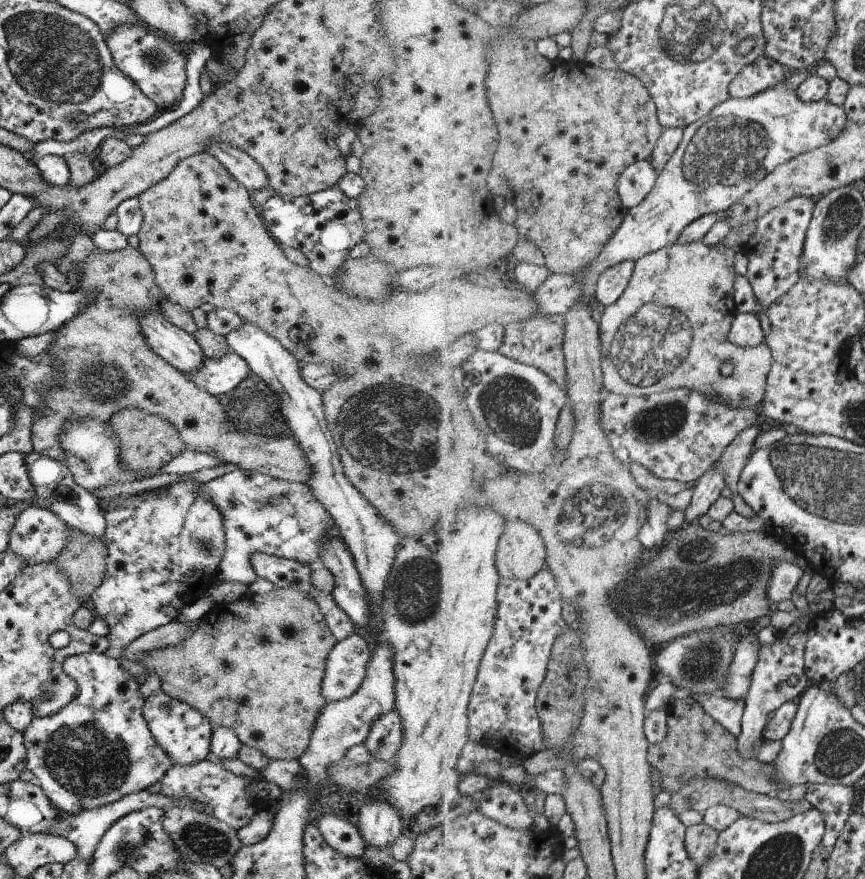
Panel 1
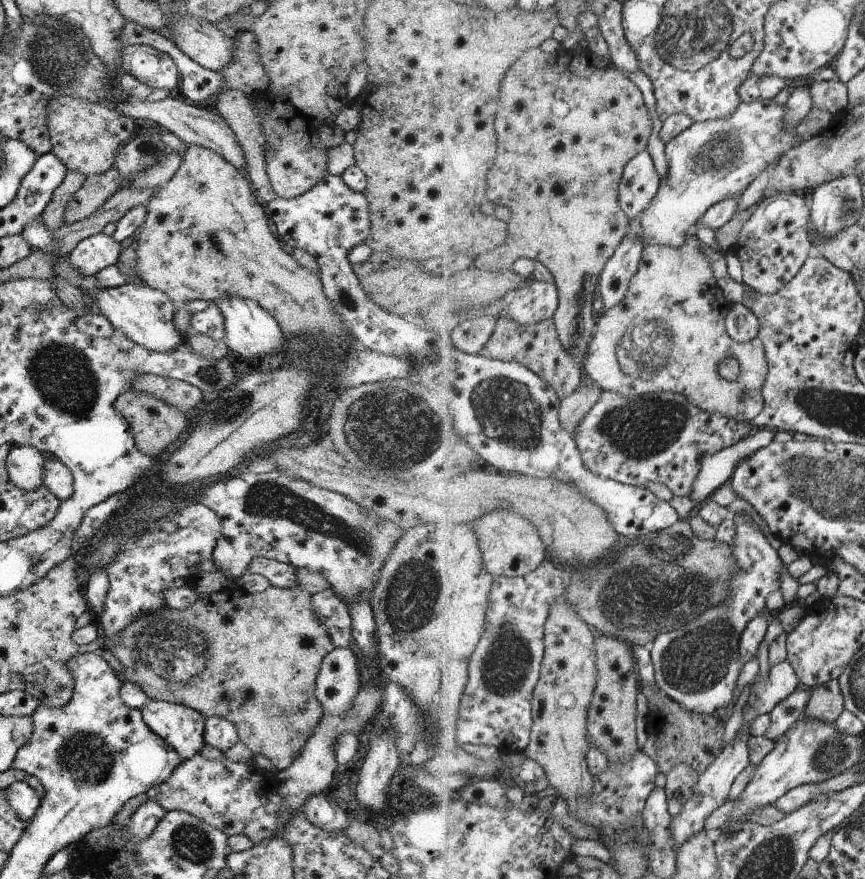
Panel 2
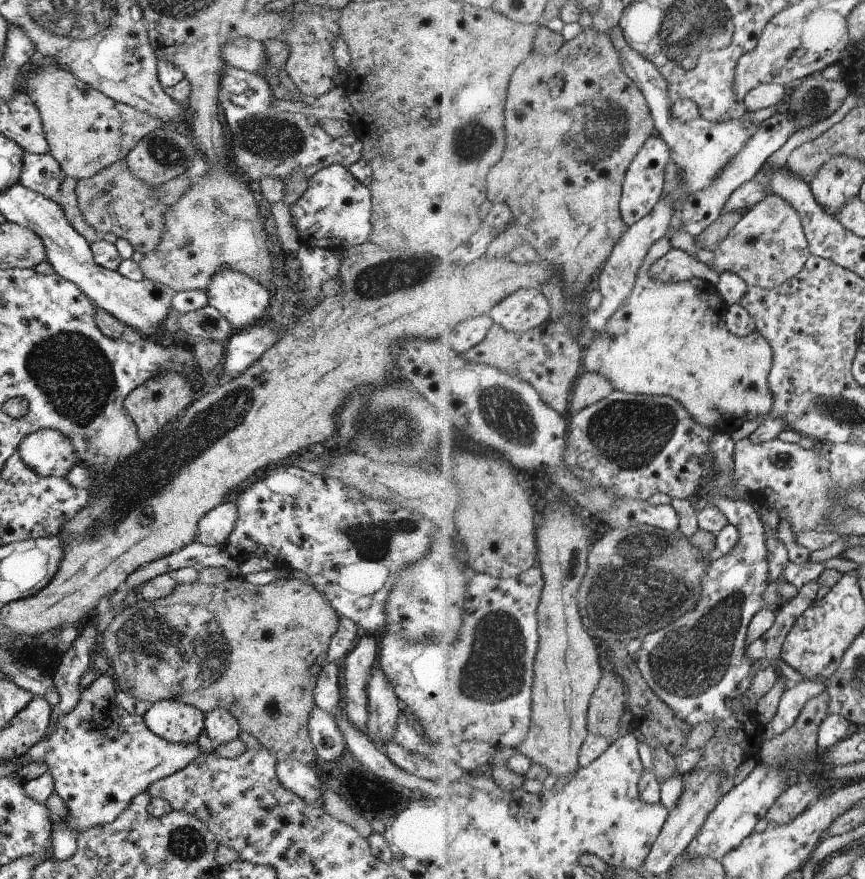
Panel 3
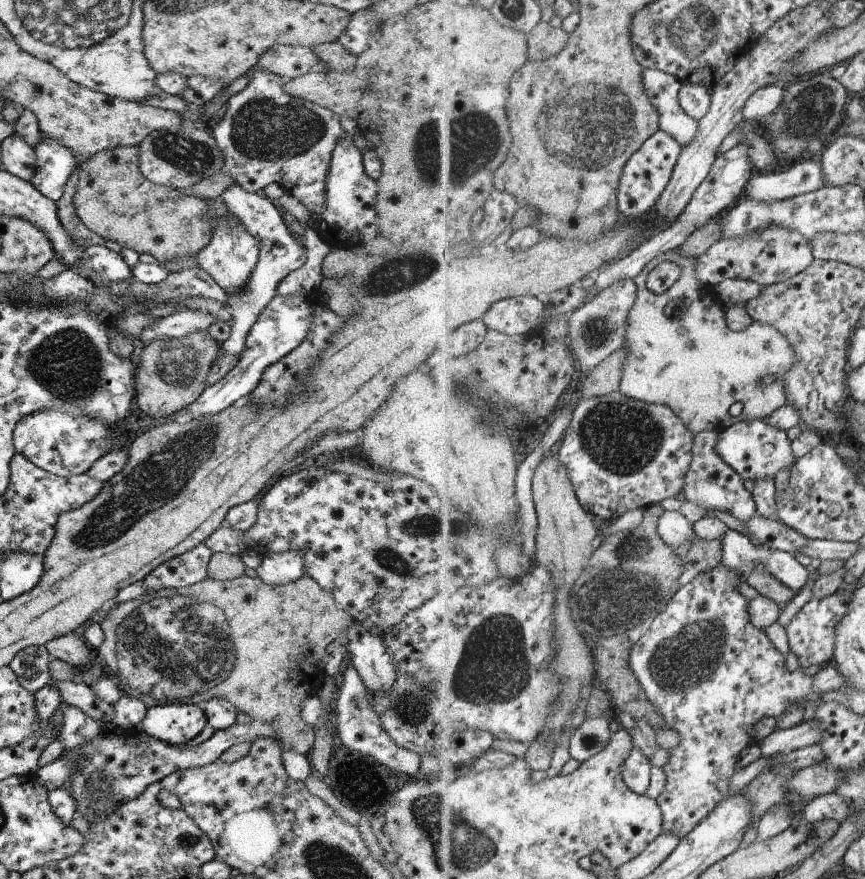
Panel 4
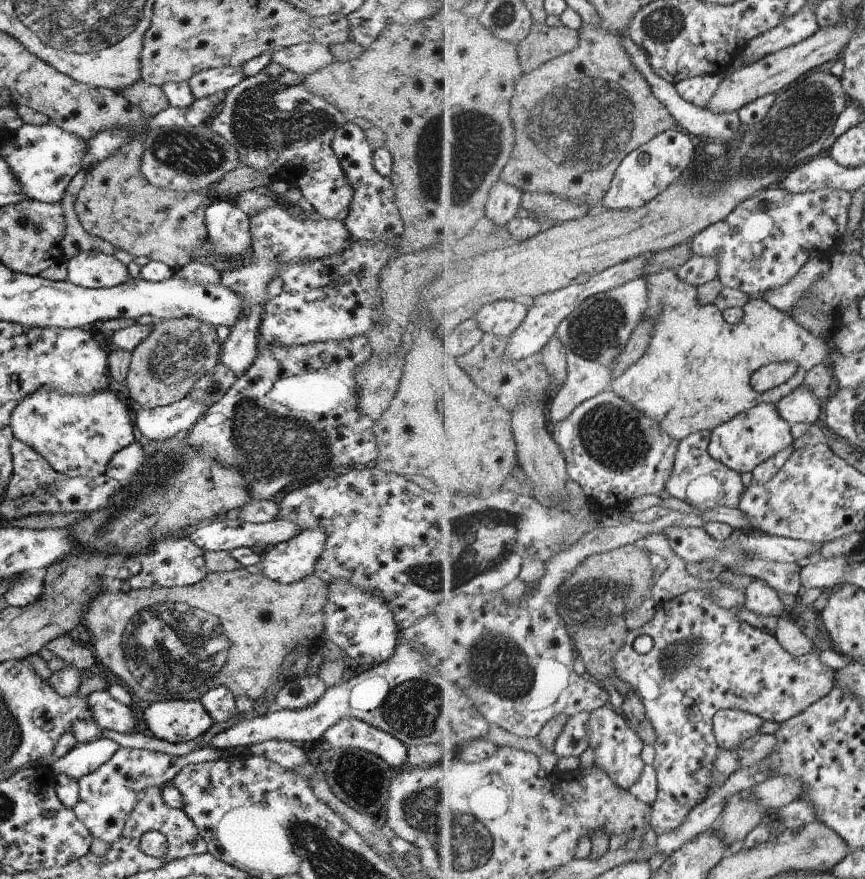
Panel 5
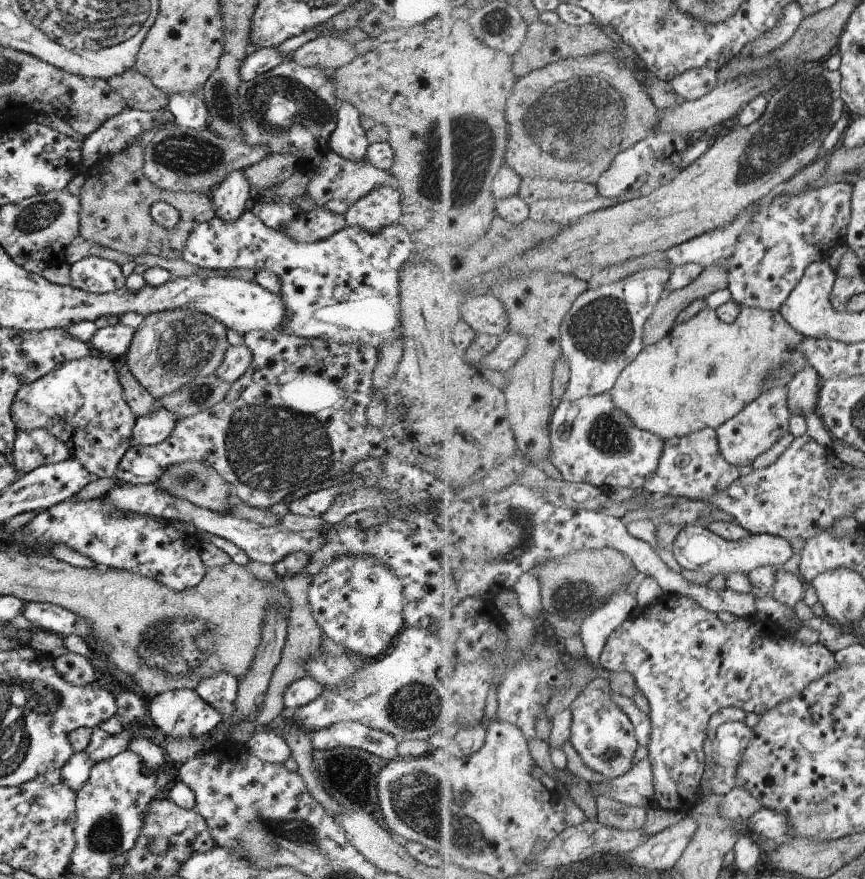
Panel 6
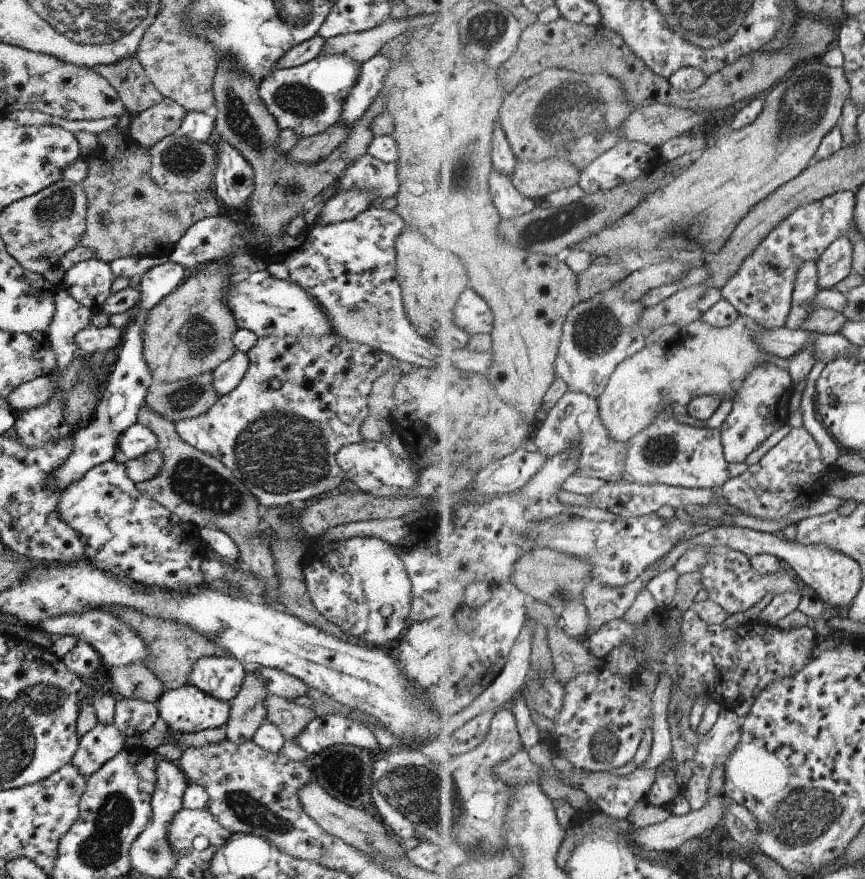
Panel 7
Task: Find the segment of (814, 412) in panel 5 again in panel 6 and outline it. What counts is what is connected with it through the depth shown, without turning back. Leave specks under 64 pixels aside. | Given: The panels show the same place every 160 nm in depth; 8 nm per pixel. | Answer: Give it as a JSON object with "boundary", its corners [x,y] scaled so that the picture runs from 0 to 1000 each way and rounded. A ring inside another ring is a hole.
{"boundary":[[[942,419],[925,421],[913,435],[911,445],[911,463],[917,472],[932,472],[946,462],[950,430]]]}

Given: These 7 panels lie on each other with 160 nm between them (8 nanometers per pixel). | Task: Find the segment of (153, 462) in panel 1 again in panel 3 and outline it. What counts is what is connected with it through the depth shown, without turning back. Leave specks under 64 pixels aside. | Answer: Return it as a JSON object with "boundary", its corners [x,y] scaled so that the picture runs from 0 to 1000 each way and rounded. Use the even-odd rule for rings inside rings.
{"boundary":[[[188,422],[157,439],[145,451],[142,462],[157,485],[161,502],[169,503],[177,498],[193,480],[205,477],[221,460],[223,446],[217,438],[214,428],[202,422]]]}

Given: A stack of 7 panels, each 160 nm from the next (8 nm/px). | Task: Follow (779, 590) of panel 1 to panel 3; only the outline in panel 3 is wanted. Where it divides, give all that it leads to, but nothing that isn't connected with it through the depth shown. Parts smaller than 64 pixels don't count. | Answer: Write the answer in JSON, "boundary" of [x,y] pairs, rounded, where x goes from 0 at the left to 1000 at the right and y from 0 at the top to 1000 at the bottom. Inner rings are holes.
{"boundary":[[[832,490],[825,494],[825,497],[821,501],[821,516],[817,522],[814,522],[818,537],[807,564],[818,564],[820,573],[832,578],[840,586],[842,594],[853,601],[855,605],[854,620],[846,626],[846,629],[836,631],[822,639],[812,662],[812,677],[806,689],[793,696],[787,703],[780,704],[773,712],[755,718],[755,721],[745,726],[735,750],[750,780],[769,801],[773,802],[780,813],[787,816],[799,826],[815,820],[827,819],[829,821],[825,838],[809,851],[813,856],[812,865],[799,877],[820,873],[831,875],[837,881],[837,889],[834,891],[834,901],[837,906],[850,895],[852,874],[865,863],[860,859],[864,858],[865,853],[858,856],[861,844],[864,846],[871,844],[871,856],[873,856],[875,853],[873,840],[880,837],[883,832],[883,826],[875,824],[875,813],[860,803],[860,794],[864,793],[864,787],[868,784],[872,772],[872,770],[866,771],[868,758],[873,753],[865,745],[866,711],[869,703],[886,689],[884,683],[882,683],[882,673],[889,671],[887,660],[890,655],[886,601],[882,598],[881,589],[877,589],[875,582],[873,582],[875,581],[873,580],[875,578],[874,573],[866,572],[868,569],[850,569],[850,567],[827,563],[827,555],[838,555],[840,551],[852,553],[849,544],[850,515],[851,503],[845,498],[844,491]]]}

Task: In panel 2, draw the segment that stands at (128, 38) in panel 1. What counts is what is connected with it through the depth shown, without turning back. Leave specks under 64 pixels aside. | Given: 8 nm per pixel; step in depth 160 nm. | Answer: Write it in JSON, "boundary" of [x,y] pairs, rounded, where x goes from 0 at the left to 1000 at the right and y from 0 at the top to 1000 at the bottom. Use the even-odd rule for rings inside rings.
{"boundary":[[[145,51],[139,59],[139,77],[147,84],[173,101],[203,106],[208,86],[194,61],[170,51]]]}

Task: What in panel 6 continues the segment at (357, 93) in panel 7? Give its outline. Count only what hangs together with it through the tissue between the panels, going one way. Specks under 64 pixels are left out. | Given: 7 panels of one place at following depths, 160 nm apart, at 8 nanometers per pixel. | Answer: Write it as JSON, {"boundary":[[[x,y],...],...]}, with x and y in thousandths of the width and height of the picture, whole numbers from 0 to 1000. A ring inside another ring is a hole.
{"boundary":[[[392,117],[390,122],[388,142],[377,162],[379,170],[399,182],[418,183],[427,165],[415,142],[416,130],[401,117]]]}

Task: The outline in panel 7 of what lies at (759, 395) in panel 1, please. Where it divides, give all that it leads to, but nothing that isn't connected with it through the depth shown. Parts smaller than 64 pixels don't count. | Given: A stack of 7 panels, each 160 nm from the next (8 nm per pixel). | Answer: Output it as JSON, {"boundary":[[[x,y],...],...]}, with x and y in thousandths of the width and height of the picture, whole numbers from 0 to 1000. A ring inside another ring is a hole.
{"boundary":[[[861,358],[838,373],[822,371],[810,362],[771,389],[750,389],[714,416],[703,441],[691,454],[694,471],[705,495],[725,503],[750,487],[771,466],[793,484],[832,488],[846,470],[861,431],[874,419],[894,413],[912,421],[914,408],[891,403],[875,389],[875,380],[887,377],[877,365]],[[813,448],[830,448],[835,455],[818,477],[808,478],[799,473],[794,464]]]}

